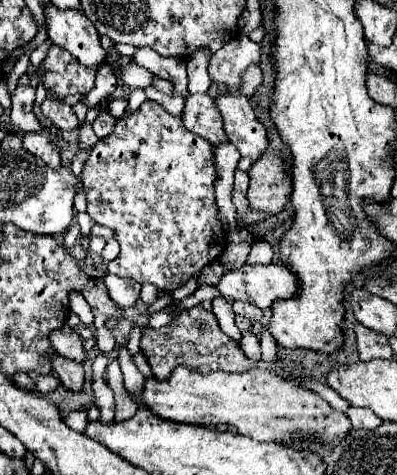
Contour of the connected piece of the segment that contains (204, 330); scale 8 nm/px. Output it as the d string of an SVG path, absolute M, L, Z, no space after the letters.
M200 304L190 310L184 310L168 326L164 326L160 330L144 328L140 350L148 358L148 364L154 372L156 380L160 380L160 382L168 380L170 372L182 364L200 374L208 374L208 372L216 372L216 370L234 374L234 372L246 372L246 370L250 370L250 366L256 366L252 360L246 358L246 354L242 352L240 346L234 346L234 342L230 342L230 338L226 338L226 334L222 334L216 316L210 310L204 310Z

